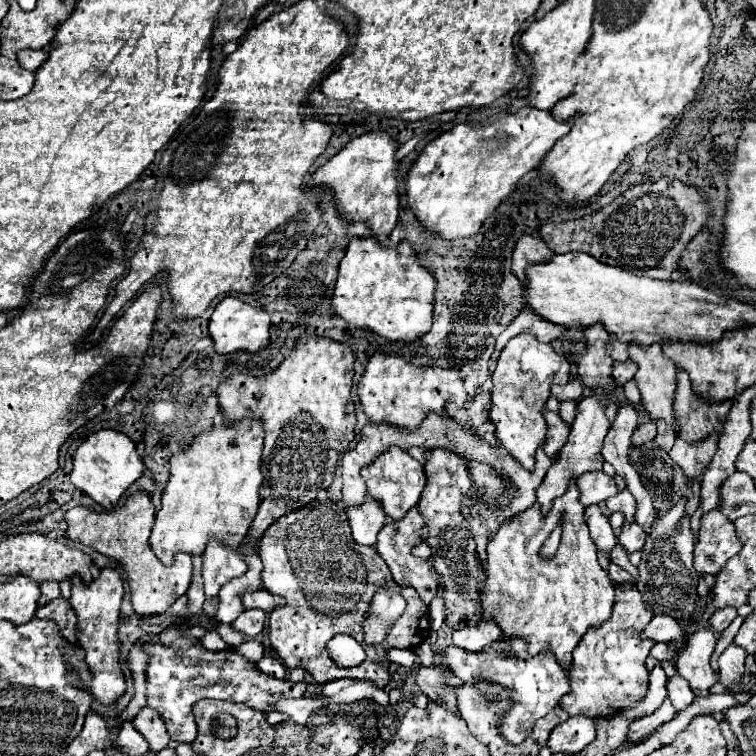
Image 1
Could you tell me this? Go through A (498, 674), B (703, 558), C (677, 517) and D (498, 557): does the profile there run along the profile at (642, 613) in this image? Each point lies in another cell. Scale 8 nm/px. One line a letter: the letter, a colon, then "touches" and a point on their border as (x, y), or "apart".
A: touches (569, 684)
B: apart
C: touches (644, 598)
D: touches (594, 626)

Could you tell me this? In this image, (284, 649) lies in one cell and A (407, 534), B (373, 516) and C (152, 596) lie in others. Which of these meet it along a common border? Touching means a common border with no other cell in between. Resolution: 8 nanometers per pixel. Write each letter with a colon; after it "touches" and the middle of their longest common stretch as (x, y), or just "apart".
A: touches (416, 593)
B: touches (351, 533)
C: apart

